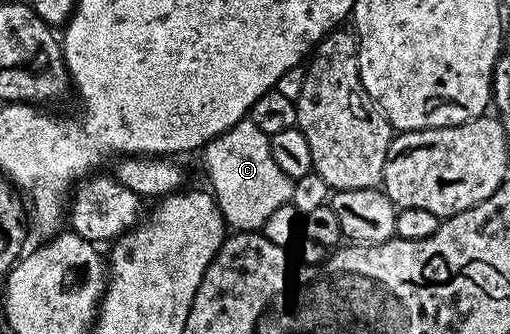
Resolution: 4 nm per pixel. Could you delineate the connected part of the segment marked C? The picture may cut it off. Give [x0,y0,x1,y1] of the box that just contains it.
[202,120,294,231]

